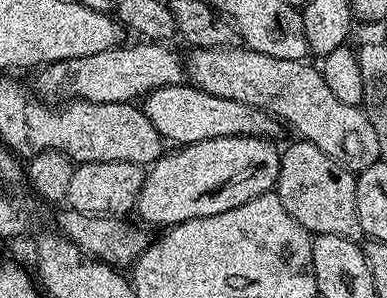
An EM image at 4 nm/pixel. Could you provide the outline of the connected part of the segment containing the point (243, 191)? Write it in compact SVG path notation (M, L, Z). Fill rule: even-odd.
M238 135L237 137L213 137L209 141L197 141L168 150L156 163L146 168L141 193L135 202L134 214L144 224L152 223L158 229L175 227L178 223L201 217L213 217L217 213L229 213L253 197L268 194L279 176L280 148L274 147L270 138L261 135Z

